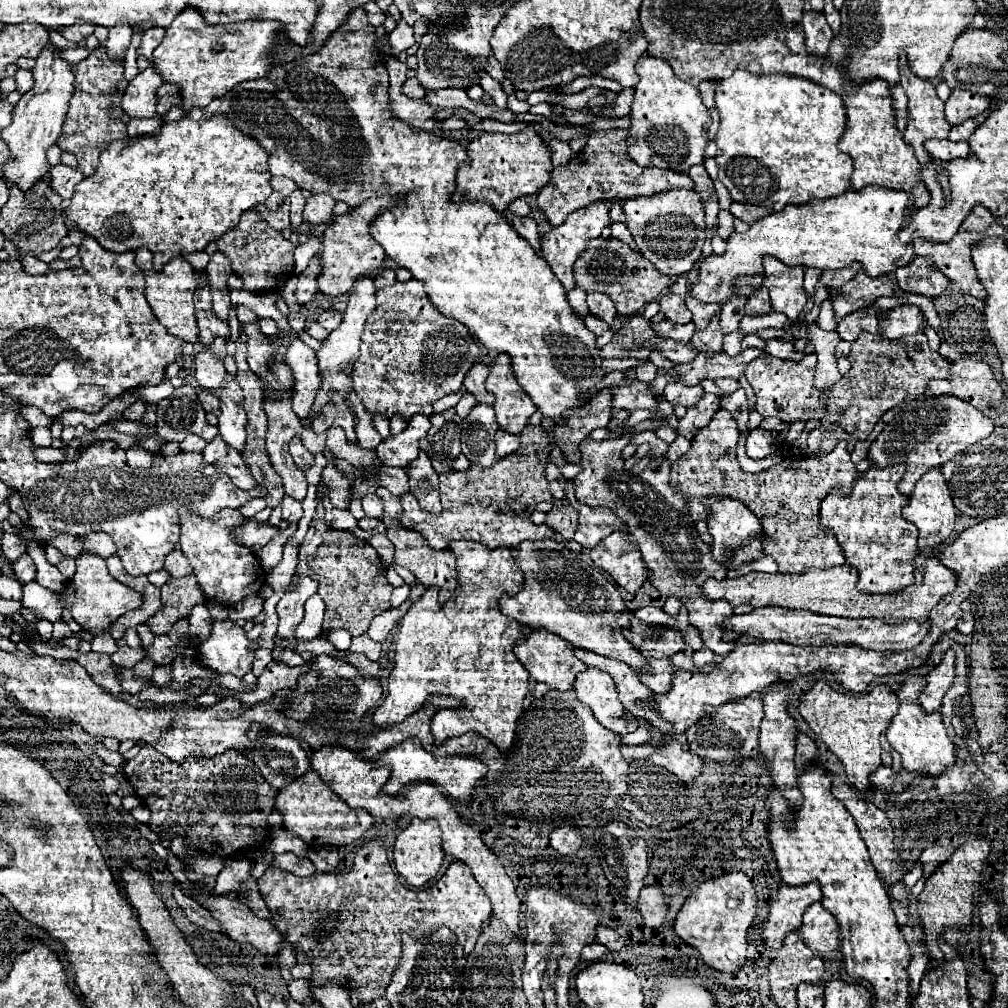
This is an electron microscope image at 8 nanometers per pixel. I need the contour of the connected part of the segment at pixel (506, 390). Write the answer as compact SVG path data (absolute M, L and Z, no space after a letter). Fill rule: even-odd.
M497 354L489 370L491 372L485 386L497 398L495 402L497 424L509 434L521 434L529 418L535 414L537 406L519 386L507 354Z

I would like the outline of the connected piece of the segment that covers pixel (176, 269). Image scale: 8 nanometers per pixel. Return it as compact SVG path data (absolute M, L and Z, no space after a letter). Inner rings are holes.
M145 247L138 248L135 251L135 263L145 273L147 280L147 302L153 308L153 314L163 322L163 326L177 338L183 338L187 342L197 344L199 330L195 322L195 308L193 308L193 294L197 290L197 274L191 268L185 258L173 258L171 262L165 264L161 272L155 272L152 268L153 254Z

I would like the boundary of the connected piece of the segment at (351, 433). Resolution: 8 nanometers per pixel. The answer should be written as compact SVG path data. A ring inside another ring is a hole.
M335 394L335 398L331 404L324 406L319 414L313 420L312 429L321 434L331 426L341 426L345 430L347 442L357 444L357 436L355 436L355 418L349 412L347 404L343 398L339 398L339 394Z

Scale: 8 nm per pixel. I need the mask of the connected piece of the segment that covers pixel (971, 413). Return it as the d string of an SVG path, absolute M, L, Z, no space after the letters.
M937 396L937 398L919 398L915 402L903 404L901 410L885 424L877 440L871 444L867 458L877 468L889 464L905 464L907 472L899 482L899 492L909 496L915 488L915 482L931 468L953 460L955 454L965 452L971 444L987 438L993 432L993 422L983 416L969 402L955 396Z

